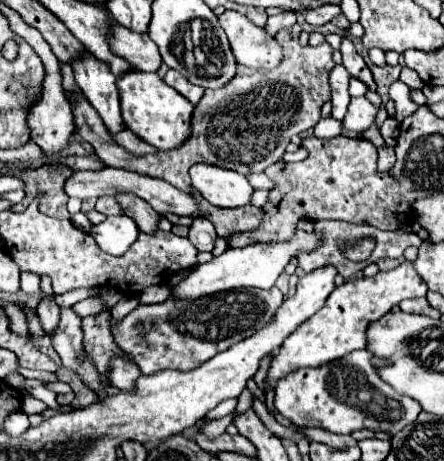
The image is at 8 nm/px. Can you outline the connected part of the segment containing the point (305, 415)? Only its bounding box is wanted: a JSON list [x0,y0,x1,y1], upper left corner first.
[274,350,422,436]

